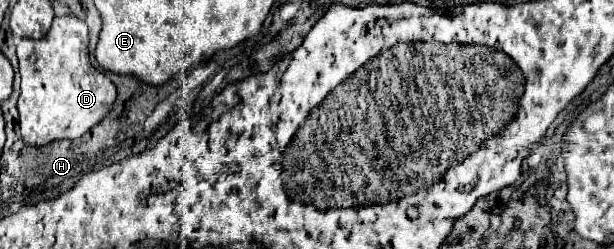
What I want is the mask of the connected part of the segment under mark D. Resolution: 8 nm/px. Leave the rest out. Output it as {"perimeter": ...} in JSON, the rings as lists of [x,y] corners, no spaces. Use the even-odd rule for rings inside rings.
{"perimeter":[[[76,16],[54,18],[52,28],[42,40],[20,40],[16,54],[22,76],[18,112],[26,144],[44,146],[54,140],[80,138],[112,108],[116,88],[104,72],[90,64],[88,28]]]}

